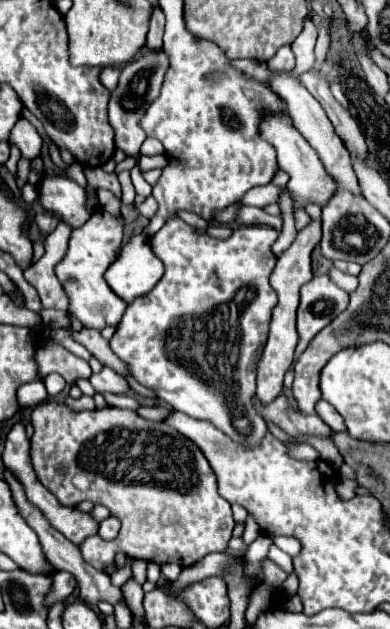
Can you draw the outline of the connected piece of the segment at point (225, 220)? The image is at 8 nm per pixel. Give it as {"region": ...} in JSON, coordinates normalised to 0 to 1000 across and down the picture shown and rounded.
{"region":[[[592,326],[592,329],[572,332],[572,335],[562,335],[546,351],[551,351],[551,355],[572,355],[572,358],[592,358],[597,348],[603,348],[603,335],[608,335],[608,332],[613,332],[613,326]]]}

